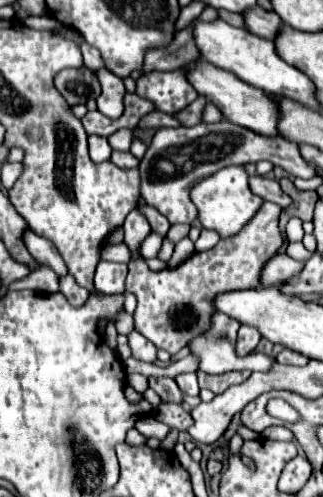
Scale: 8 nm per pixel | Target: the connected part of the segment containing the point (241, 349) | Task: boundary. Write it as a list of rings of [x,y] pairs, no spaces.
[[[241,327],[239,329],[239,337],[237,337],[237,343],[235,343],[235,353],[239,355],[239,357],[243,357],[243,355],[249,355],[255,347],[257,347],[257,343],[259,343],[259,333],[255,333],[255,329],[247,329],[247,327]]]

